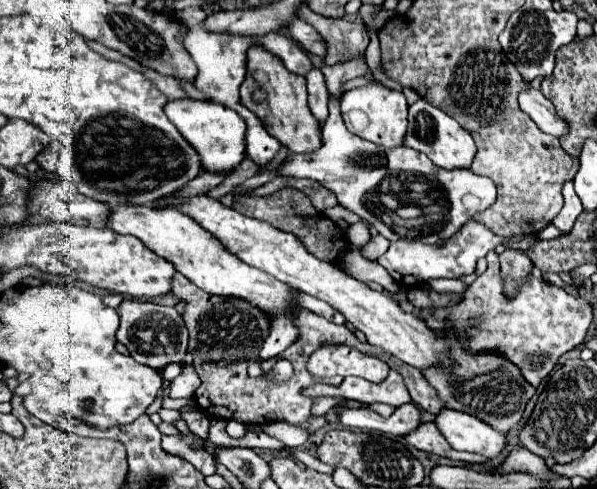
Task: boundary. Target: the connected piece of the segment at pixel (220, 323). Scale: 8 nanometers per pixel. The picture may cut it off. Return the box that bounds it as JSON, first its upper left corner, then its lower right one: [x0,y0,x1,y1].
[172,272,444,426]

